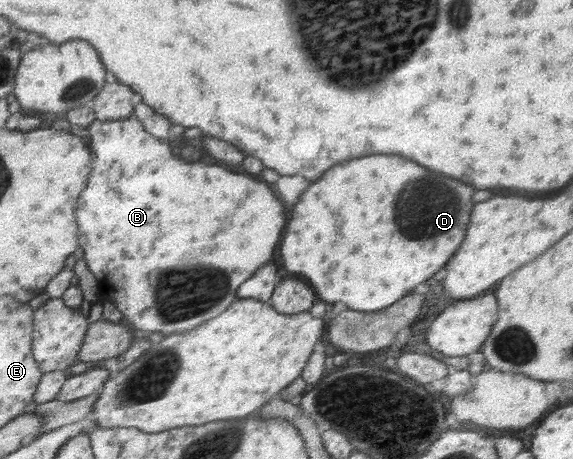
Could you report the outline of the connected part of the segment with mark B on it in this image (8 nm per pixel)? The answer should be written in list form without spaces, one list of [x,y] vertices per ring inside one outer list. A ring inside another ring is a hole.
[[[135,115],[129,119],[107,121],[102,121],[98,118],[87,128],[85,133],[88,136],[90,148],[93,148],[92,152],[95,154],[95,170],[93,170],[89,188],[85,190],[83,198],[79,198],[79,206],[77,206],[77,218],[79,218],[79,224],[81,224],[79,234],[83,238],[81,246],[87,252],[85,260],[87,260],[89,269],[99,281],[104,281],[105,287],[108,287],[107,290],[111,292],[111,300],[116,304],[118,310],[137,328],[146,331],[146,335],[162,331],[165,336],[179,334],[181,330],[191,332],[191,330],[199,328],[201,324],[221,316],[225,310],[229,310],[231,304],[235,304],[235,301],[237,301],[237,298],[235,298],[237,288],[247,278],[251,278],[251,274],[255,274],[263,264],[267,264],[271,260],[271,256],[273,256],[273,250],[275,250],[275,246],[277,246],[277,242],[281,238],[281,232],[283,232],[285,220],[287,220],[281,200],[277,200],[273,196],[271,188],[265,182],[257,182],[251,176],[229,172],[225,166],[219,166],[219,164],[215,164],[215,166],[209,166],[209,164],[203,164],[203,162],[189,164],[189,162],[181,160],[179,156],[173,156],[173,150],[168,140],[157,138],[146,129],[142,119],[137,118]]]

